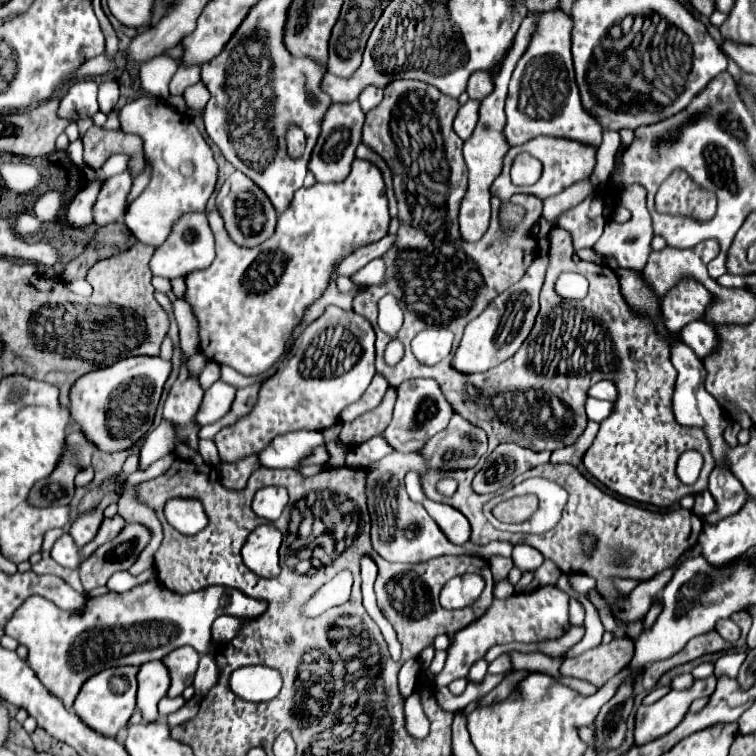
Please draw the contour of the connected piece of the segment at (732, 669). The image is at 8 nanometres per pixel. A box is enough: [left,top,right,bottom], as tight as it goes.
[713,652,745,678]

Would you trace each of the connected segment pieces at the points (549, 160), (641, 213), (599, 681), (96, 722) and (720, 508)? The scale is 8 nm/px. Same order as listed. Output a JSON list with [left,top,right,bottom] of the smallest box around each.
[[491,136,595,202],[593,186,653,270],[559,638,633,688],[73,666,137,736],[705,467,749,524]]

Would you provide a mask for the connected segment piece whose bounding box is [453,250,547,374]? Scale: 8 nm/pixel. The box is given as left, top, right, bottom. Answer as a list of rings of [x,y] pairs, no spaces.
[[[541,250],[539,256],[533,260],[533,264],[525,270],[523,278],[513,284],[509,290],[505,290],[499,296],[499,308],[489,304],[487,310],[483,310],[475,320],[471,320],[463,332],[463,338],[459,342],[459,348],[453,356],[453,368],[463,374],[475,374],[485,372],[489,368],[495,368],[503,360],[511,358],[525,338],[529,336],[535,316],[539,312],[539,290],[543,284],[543,274],[547,270],[547,250]]]

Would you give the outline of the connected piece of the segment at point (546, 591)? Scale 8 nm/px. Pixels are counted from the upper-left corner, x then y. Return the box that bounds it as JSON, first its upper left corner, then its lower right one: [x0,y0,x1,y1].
[435,586,571,686]

